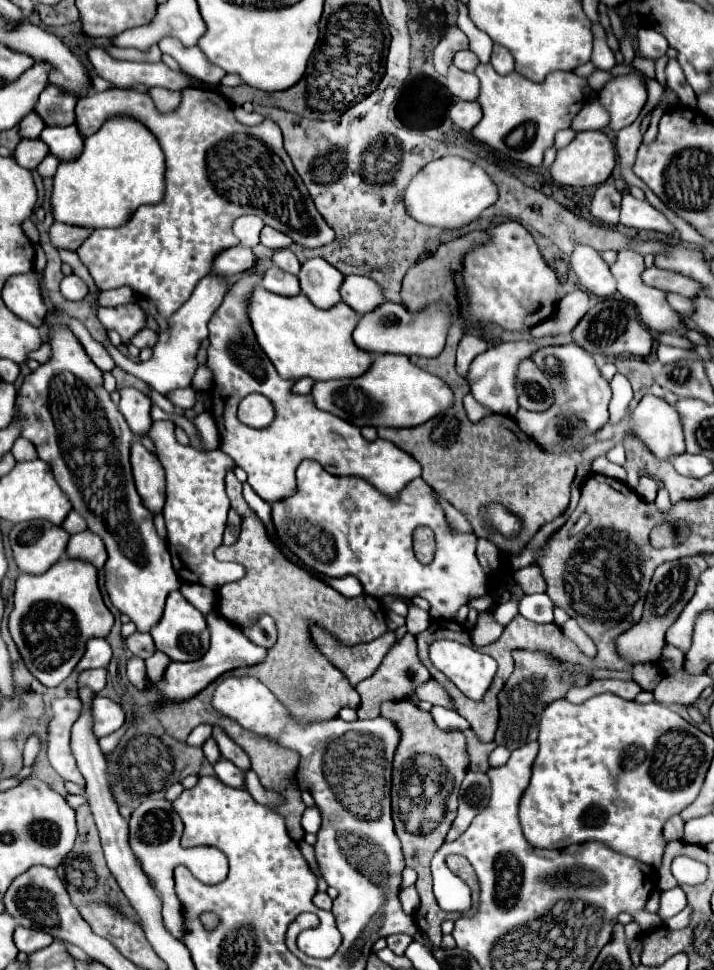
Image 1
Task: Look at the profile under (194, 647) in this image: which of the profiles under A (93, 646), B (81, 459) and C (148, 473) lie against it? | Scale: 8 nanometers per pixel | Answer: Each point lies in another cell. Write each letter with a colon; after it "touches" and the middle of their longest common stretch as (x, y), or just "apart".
A: apart
B: touches (163, 608)
C: apart

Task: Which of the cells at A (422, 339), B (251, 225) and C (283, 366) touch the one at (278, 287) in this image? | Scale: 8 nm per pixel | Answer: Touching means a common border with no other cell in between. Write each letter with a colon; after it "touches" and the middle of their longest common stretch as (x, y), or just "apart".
A: apart
B: apart
C: touches (275, 293)

